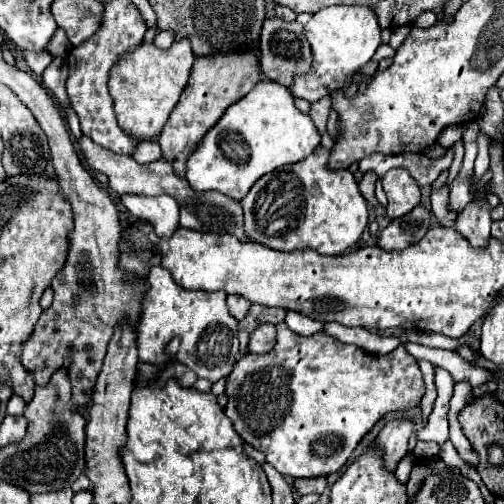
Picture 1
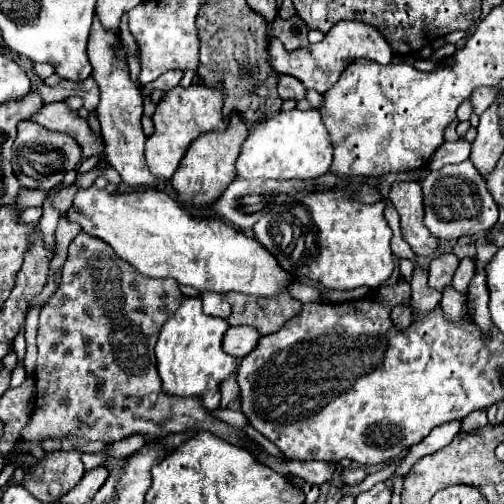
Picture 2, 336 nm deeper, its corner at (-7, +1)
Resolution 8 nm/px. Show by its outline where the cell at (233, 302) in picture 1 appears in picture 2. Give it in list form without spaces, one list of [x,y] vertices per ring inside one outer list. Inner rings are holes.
[[[204,293],[202,295],[202,309],[206,315],[226,319],[230,315],[230,305],[222,293]]]

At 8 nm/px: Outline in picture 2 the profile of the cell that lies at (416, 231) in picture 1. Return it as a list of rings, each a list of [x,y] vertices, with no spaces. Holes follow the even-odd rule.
[[[470,159],[456,163],[456,165],[444,165],[438,171],[430,171],[422,181],[424,191],[424,225],[432,231],[438,239],[458,239],[462,235],[480,235],[492,229],[498,221],[498,205],[494,203],[492,195],[486,189],[484,177],[478,173],[478,169],[472,165]]]

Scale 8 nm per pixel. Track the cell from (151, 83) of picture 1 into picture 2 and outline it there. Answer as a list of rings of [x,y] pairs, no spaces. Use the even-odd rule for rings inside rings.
[[[190,85],[188,89],[184,87],[174,87],[166,91],[162,101],[156,105],[156,113],[152,117],[154,121],[154,135],[148,137],[146,141],[146,163],[152,175],[158,179],[170,181],[172,175],[176,173],[184,153],[188,151],[190,143],[202,135],[202,133],[220,133],[224,131],[224,121],[222,121],[222,93],[214,87],[206,85]]]

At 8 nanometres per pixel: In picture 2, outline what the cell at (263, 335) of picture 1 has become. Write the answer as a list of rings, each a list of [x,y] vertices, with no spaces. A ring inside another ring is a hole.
[[[244,325],[244,327],[230,327],[226,333],[224,333],[224,339],[222,339],[222,349],[232,355],[232,357],[244,357],[248,355],[256,345],[258,345],[258,339],[260,339],[260,333],[256,333],[256,329]]]

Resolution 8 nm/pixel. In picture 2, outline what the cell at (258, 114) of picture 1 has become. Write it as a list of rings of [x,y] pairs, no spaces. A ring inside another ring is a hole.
[[[318,109],[280,111],[278,117],[264,119],[250,129],[236,161],[242,179],[312,179],[330,169],[332,143]]]

